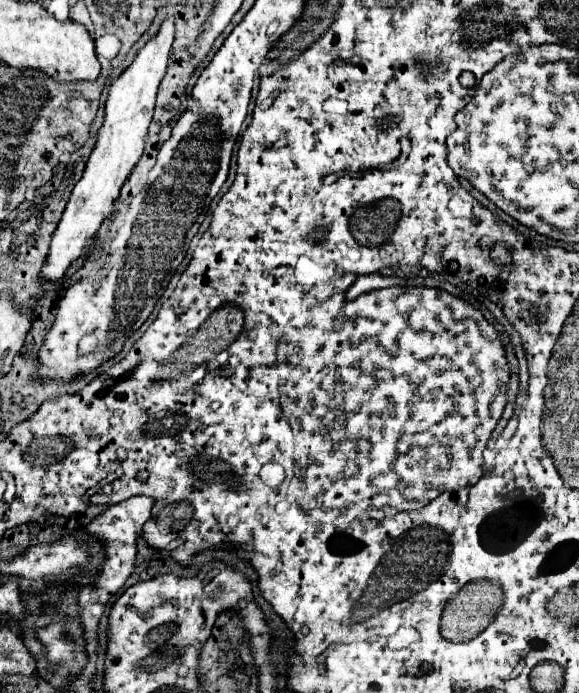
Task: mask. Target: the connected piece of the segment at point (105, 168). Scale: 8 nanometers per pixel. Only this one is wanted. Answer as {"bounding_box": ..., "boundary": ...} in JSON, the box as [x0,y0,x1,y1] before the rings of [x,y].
{"bounding_box":[41,16,175,282],"boundary":[[[167,16],[161,22],[159,32],[151,36],[151,40],[137,52],[133,62],[117,78],[113,78],[109,88],[109,98],[105,104],[103,126],[97,136],[97,144],[87,160],[83,178],[75,184],[69,204],[63,212],[63,218],[53,234],[51,250],[41,270],[41,276],[45,280],[53,280],[53,282],[59,280],[65,274],[65,270],[73,264],[73,260],[81,256],[81,250],[87,244],[93,250],[95,246],[93,240],[97,236],[99,226],[103,224],[105,218],[111,216],[113,200],[119,196],[123,182],[127,180],[127,176],[131,174],[131,170],[135,168],[135,164],[139,162],[143,154],[147,128],[153,118],[157,88],[167,70],[173,36],[175,36],[175,22],[173,22],[173,16]]]}

